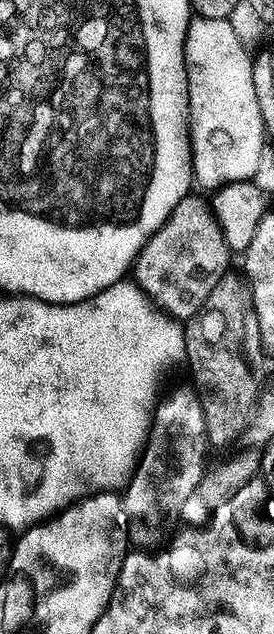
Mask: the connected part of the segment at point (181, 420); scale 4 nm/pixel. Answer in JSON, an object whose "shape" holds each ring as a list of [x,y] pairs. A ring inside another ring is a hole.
{"shape":[[[192,388],[177,389],[156,404],[151,415],[148,436],[136,466],[122,494],[123,508],[127,515],[128,542],[137,549],[147,549],[160,544],[176,528],[180,511],[188,496],[199,485],[207,470],[205,455],[209,452],[204,411],[199,396]]]}

